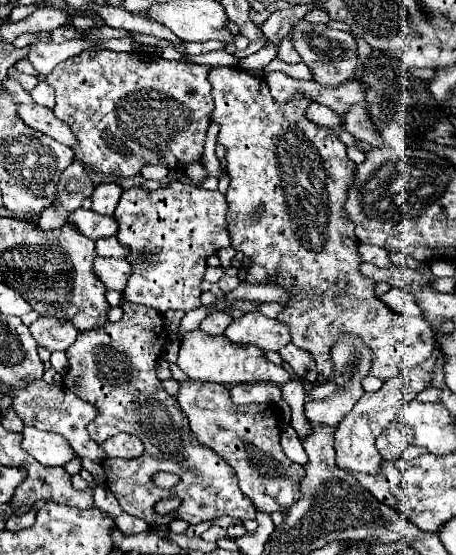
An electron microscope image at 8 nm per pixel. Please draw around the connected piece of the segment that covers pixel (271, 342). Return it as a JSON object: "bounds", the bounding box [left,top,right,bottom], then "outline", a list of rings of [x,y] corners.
{"bounds":[225,312,289,352],"outline":[[[259,312],[243,314],[239,320],[227,326],[225,336],[229,336],[235,344],[251,344],[261,350],[275,350],[279,352],[285,348],[289,338],[289,328],[279,320],[271,320]]]}

